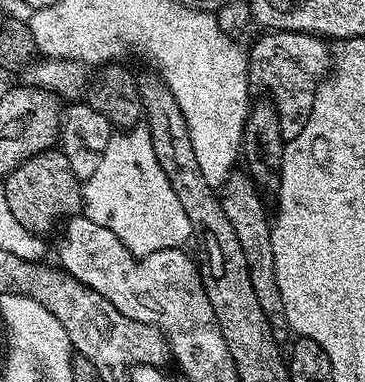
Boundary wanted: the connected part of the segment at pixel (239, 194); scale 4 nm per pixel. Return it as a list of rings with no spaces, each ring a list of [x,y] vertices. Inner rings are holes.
[[[230,172],[220,186],[220,196],[224,215],[228,215],[228,223],[236,230],[236,239],[240,239],[240,248],[244,251],[244,259],[248,259],[248,276],[252,279],[252,287],[256,290],[256,299],[264,311],[264,319],[268,319],[268,327],[272,327],[274,338],[279,343],[291,336],[288,315],[284,315],[284,299],[280,299],[280,286],[276,283],[276,255],[272,255],[271,218],[266,218],[266,205],[262,202],[263,194],[255,185],[249,172]]]

